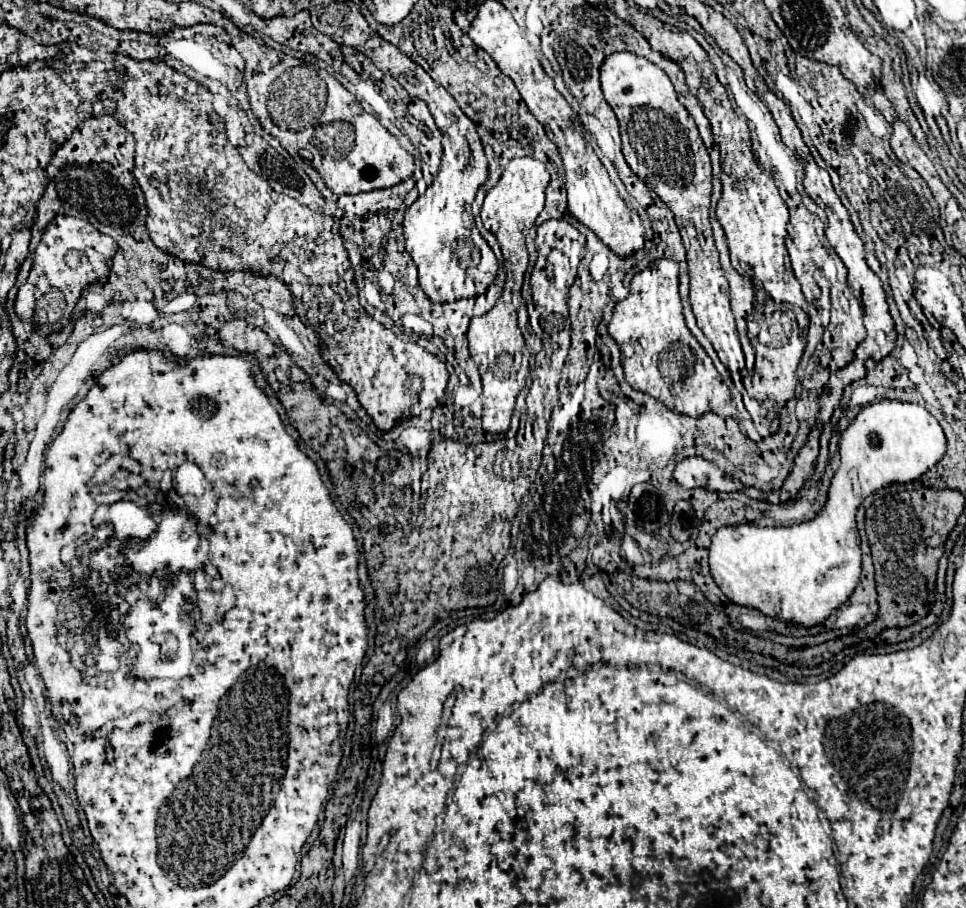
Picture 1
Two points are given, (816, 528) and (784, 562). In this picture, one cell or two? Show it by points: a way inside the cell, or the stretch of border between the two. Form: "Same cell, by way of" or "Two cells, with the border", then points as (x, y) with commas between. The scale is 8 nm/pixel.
Same cell, by way of (800, 548)

